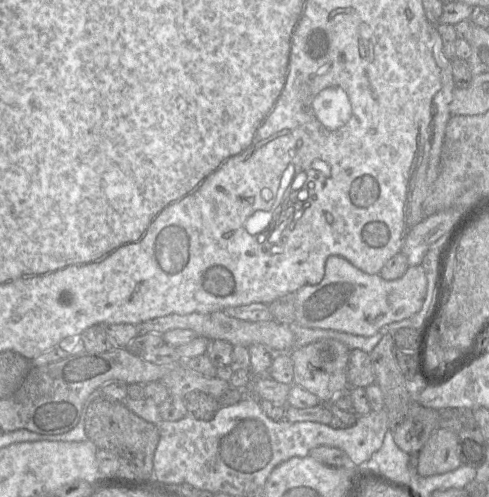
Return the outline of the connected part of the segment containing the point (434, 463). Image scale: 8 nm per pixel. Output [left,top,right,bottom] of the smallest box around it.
[417,429,462,477]

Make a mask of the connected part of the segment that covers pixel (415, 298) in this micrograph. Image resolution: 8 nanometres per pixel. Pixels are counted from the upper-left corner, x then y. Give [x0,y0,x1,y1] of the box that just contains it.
[295,255,427,337]

